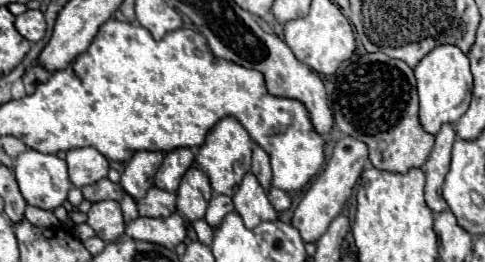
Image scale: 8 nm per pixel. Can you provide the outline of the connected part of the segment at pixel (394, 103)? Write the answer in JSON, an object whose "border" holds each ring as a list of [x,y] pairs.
{"border":[[[366,53],[352,61],[344,71],[338,73],[334,93],[330,95],[334,121],[338,129],[368,145],[368,159],[376,169],[390,173],[406,173],[414,167],[422,167],[434,147],[434,137],[426,133],[418,121],[418,95],[414,71],[398,59],[390,59],[384,53]]]}

